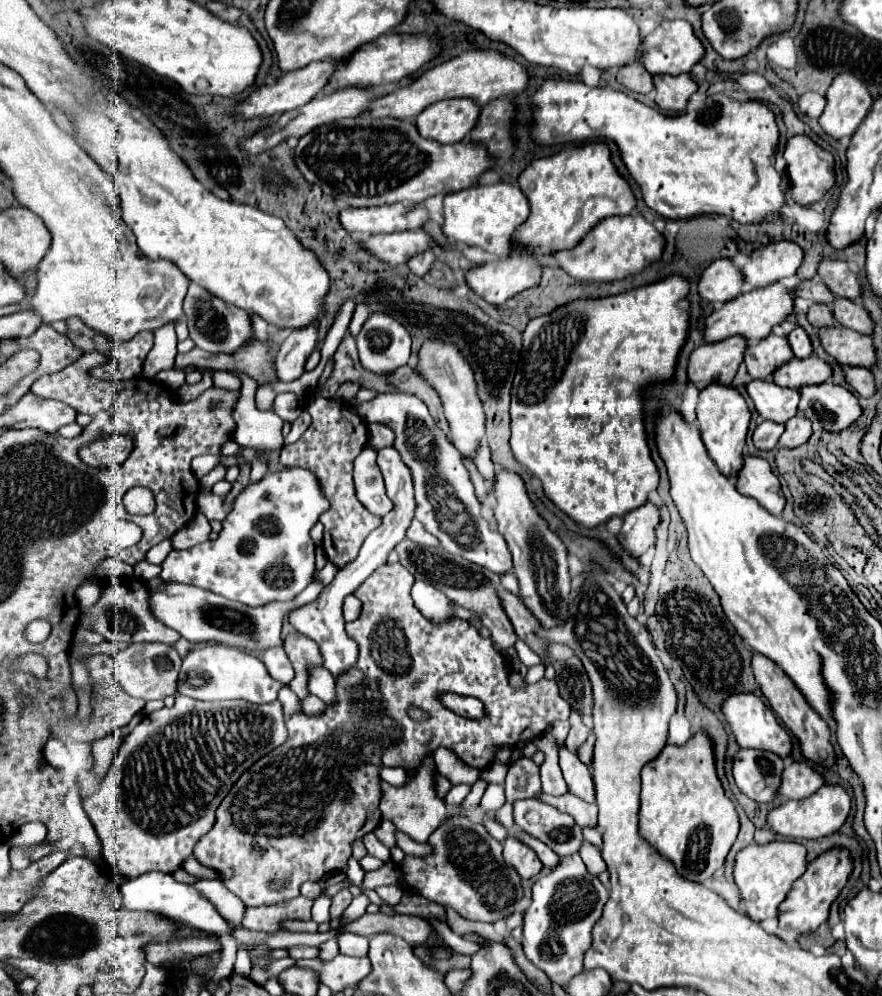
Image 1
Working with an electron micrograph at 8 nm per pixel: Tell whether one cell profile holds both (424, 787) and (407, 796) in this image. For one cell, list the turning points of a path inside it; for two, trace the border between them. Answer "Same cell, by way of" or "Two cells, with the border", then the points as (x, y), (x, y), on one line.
Same cell, by way of (420, 800)

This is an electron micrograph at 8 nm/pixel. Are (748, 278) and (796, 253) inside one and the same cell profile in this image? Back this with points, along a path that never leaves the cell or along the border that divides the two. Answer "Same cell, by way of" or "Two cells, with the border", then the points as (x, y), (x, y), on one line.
Same cell, by way of (793, 256)

